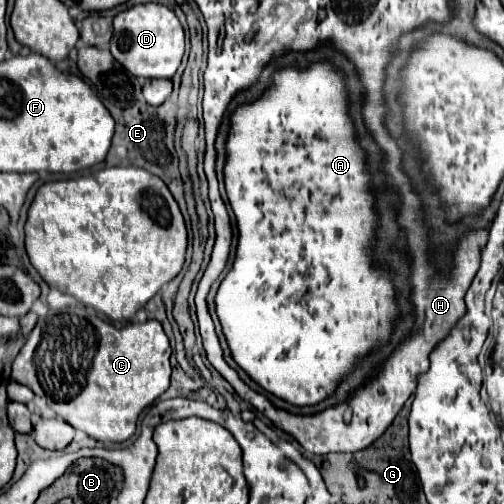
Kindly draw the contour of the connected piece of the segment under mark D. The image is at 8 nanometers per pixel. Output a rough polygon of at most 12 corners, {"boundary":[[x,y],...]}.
{"boundary":[[159,3],[113,19],[111,53],[137,77],[171,79],[185,53]]}

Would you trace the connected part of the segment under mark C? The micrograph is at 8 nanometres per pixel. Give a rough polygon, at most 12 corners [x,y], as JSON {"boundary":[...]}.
{"boundary":[[51,309],[11,379],[121,443],[167,391],[159,321]]}

